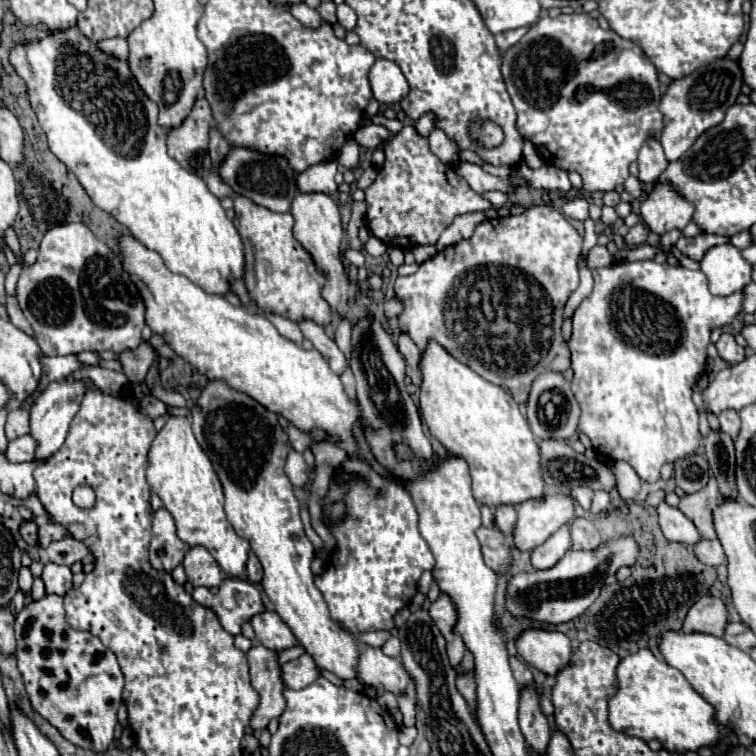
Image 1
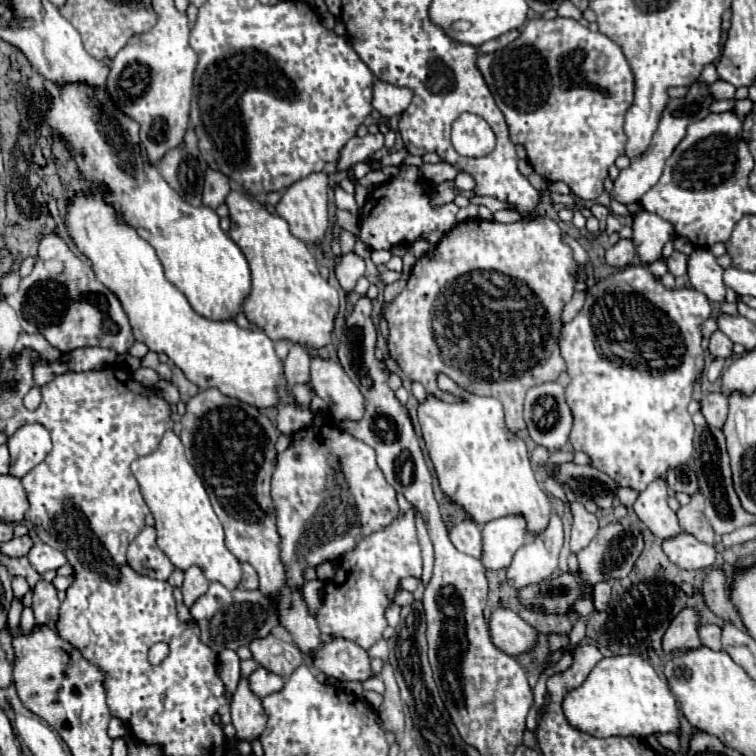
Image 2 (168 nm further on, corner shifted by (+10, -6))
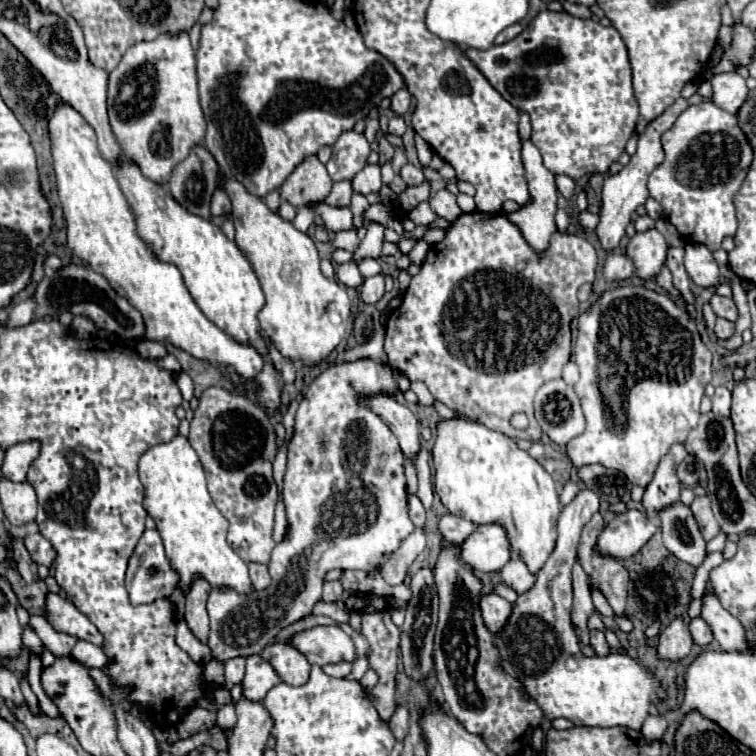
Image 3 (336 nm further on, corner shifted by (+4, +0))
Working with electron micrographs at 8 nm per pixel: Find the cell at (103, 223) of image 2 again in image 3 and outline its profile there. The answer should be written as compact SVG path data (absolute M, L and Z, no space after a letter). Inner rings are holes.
M68 104L56 108L50 118L52 156L58 182L58 196L68 224L68 246L94 272L100 272L120 296L124 296L144 318L144 338L168 342L214 368L234 368L244 380L254 380L262 372L264 358L252 344L236 342L212 324L196 306L184 286L180 270L156 258L150 244L138 236L136 214L122 194L112 164L100 154L94 128Z

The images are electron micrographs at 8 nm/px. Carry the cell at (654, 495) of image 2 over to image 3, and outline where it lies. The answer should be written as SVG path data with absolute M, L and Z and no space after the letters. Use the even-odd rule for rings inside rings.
M674 444L658 464L658 470L652 482L646 486L642 504L648 514L656 514L676 502L680 502L680 480L676 476L676 466L686 458L686 450L682 444Z

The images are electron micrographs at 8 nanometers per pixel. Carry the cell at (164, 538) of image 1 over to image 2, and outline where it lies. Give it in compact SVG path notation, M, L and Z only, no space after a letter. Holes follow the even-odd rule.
M146 526L128 546L128 566L142 574L156 580L168 580L168 576L174 572L172 562L168 556L156 546L156 530L152 526Z

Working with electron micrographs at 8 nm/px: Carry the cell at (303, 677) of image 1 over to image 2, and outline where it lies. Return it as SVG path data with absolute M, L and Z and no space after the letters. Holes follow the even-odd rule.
M262 666L256 668L248 676L248 682L250 682L250 690L254 690L254 694L258 694L258 698L264 698L264 696L268 696L272 692L278 692L284 686L284 678L282 676L272 674Z

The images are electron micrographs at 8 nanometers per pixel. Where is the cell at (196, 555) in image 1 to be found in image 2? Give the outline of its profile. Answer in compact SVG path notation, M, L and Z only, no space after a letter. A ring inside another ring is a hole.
M198 566L188 568L184 574L184 584L182 584L184 604L190 608L206 590L208 590L208 580L204 578L202 570Z

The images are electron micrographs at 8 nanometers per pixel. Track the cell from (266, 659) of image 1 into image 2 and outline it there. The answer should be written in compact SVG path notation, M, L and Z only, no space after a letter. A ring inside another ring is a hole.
M242 678L234 696L232 696L232 724L236 728L236 738L254 742L260 738L266 726L266 712L262 708L262 700L252 694L248 688L248 680Z

